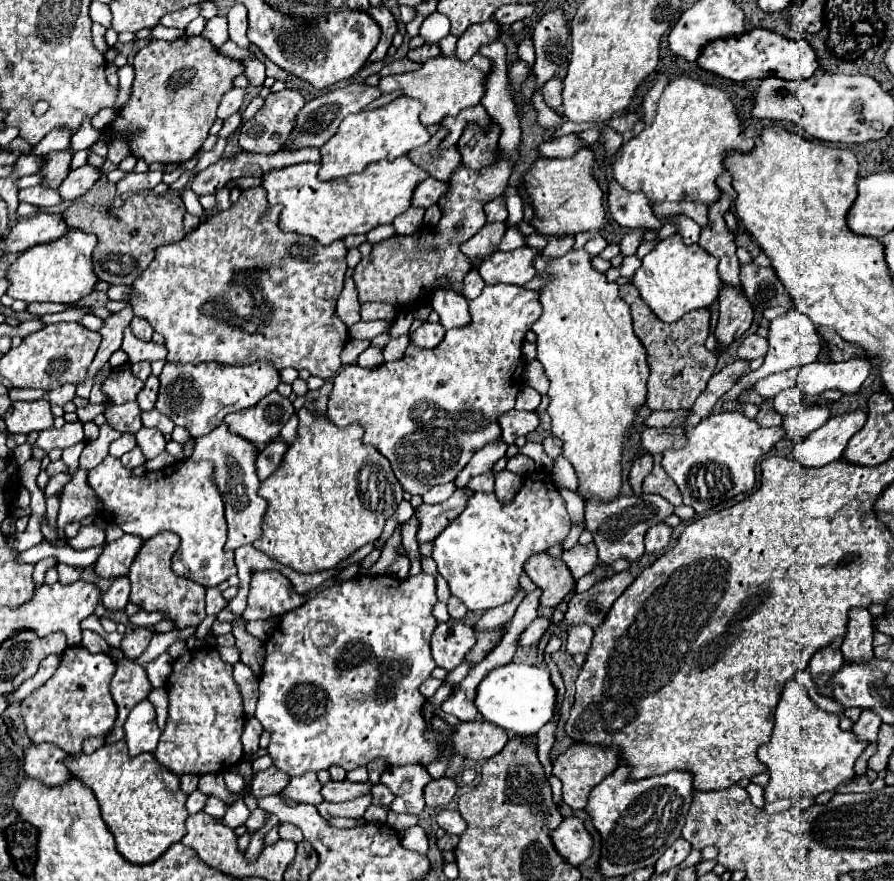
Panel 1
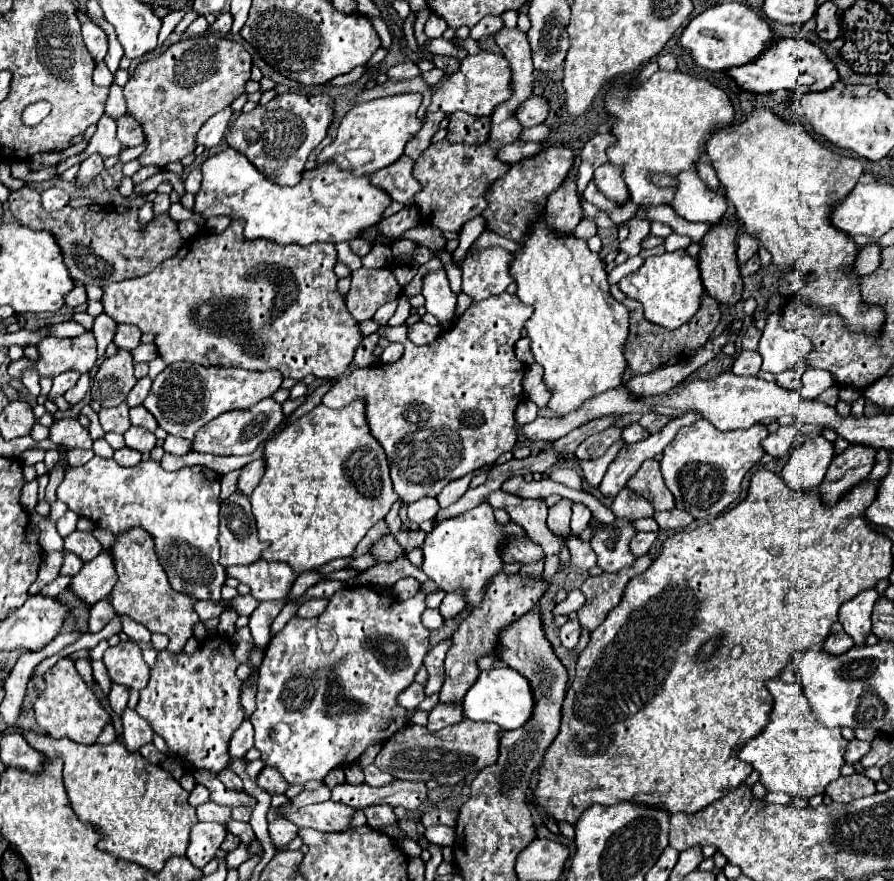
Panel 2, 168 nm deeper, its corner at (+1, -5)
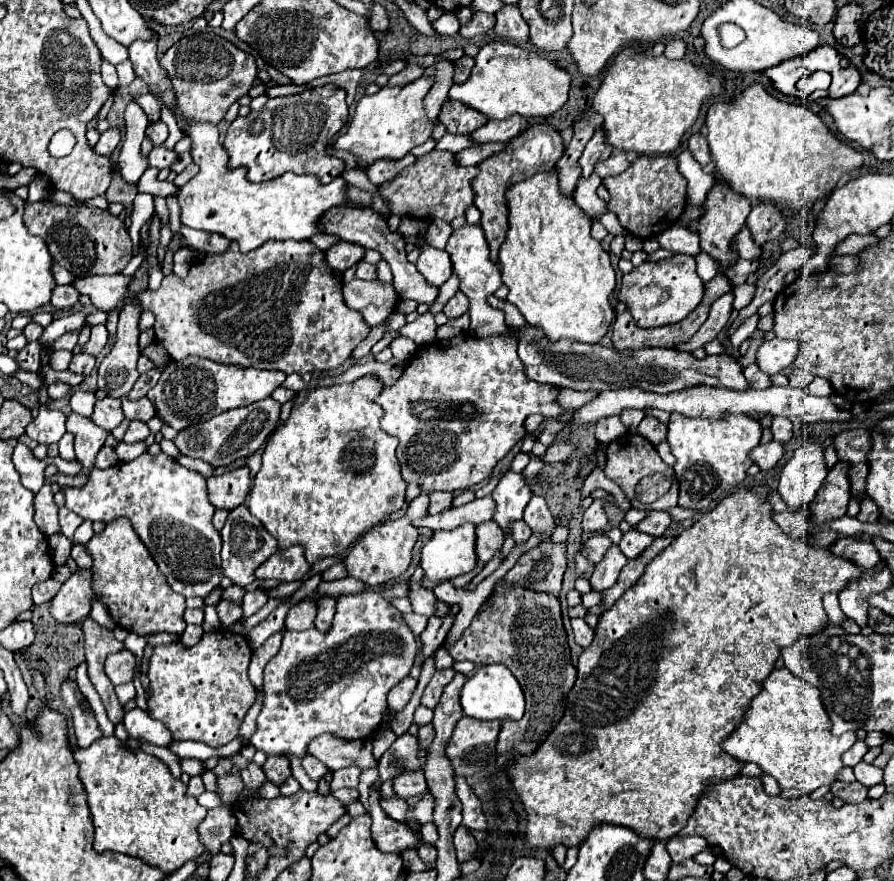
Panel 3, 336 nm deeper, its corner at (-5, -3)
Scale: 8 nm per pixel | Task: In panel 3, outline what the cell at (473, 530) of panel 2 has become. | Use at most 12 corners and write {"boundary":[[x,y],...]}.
{"boundary":[[474,528],[436,530],[422,548],[424,576],[444,582],[478,566]]}

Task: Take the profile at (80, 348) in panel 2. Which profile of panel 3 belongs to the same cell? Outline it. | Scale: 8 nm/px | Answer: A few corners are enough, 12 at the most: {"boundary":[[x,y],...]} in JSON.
{"boundary":[[106,324],[92,326],[90,340],[72,350],[72,354],[98,356],[106,346]]}

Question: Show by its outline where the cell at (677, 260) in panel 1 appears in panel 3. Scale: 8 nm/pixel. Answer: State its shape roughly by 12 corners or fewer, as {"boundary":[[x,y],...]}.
{"boundary":[[694,256],[624,274],[618,298],[640,328],[684,320],[704,282]]}

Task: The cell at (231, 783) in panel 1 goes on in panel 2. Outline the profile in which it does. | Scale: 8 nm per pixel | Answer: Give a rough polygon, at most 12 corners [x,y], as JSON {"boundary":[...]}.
{"boundary":[[228,768],[218,774],[228,790],[242,790],[240,780]]}

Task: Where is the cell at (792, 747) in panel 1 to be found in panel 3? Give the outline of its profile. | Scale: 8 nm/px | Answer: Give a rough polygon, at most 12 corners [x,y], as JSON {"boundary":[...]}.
{"boundary":[[774,670],[722,742],[780,790],[832,784],[834,736],[818,688]]}

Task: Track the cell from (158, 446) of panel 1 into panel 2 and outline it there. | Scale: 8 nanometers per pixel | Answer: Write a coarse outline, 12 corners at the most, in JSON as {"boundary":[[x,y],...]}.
{"boundary":[[140,426],[124,432],[128,448],[150,452],[156,436]]}

